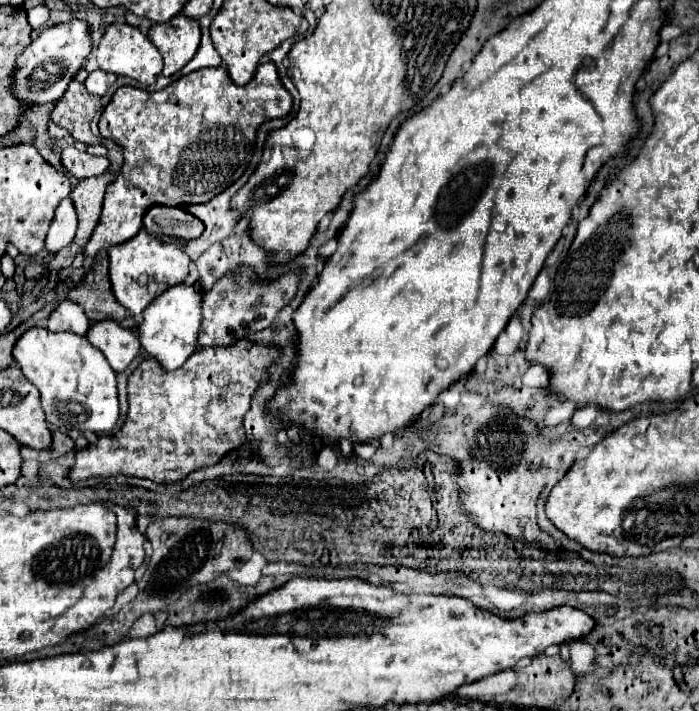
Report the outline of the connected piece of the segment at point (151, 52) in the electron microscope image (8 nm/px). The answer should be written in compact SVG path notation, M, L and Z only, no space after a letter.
M111 24L105 30L99 42L99 48L97 48L97 62L103 72L111 72L117 76L129 76L141 82L143 86L153 86L163 70L163 58L159 50L153 46L153 42L147 36L143 36L137 28L129 24Z

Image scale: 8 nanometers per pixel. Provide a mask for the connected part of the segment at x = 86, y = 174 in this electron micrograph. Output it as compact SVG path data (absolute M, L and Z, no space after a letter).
M65 148L61 154L61 162L65 166L65 170L83 180L83 178L91 178L91 176L99 176L109 168L109 160L103 156L91 156L87 152L79 152L77 148Z

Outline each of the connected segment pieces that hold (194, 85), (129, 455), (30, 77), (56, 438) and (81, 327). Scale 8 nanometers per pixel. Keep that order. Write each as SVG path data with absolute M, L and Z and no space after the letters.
M273 62L259 64L255 78L245 86L233 84L223 66L191 72L159 92L121 86L113 94L109 106L103 110L99 130L103 138L111 138L123 148L125 164L115 182L107 188L101 220L85 248L85 262L83 262L85 270L91 268L93 264L91 260L93 256L97 256L97 252L111 248L115 244L123 244L133 236L137 236L137 232L143 228L143 216L147 208L157 204L169 204L169 206L203 204L221 194L223 190L227 190L247 170L255 152L259 126L267 120L285 118L291 110L293 110L293 96L281 84L277 66Z
M243 338L221 348L197 348L197 352L193 352L193 356L173 372L165 372L153 358L141 362L129 376L129 414L125 426L115 436L103 436L85 450L79 450L69 478L85 480L91 476L125 474L151 478L155 482L175 482L193 470L217 464L227 452L245 444L243 416L251 408L253 394L269 382L269 366L275 364L279 356L279 348Z
M69 20L55 26L45 28L39 38L35 38L29 48L17 60L17 76L13 76L13 92L21 96L21 100L29 100L31 104L47 104L57 102L75 74L85 66L91 54L91 30L85 20Z
M53 432L53 454L59 456L59 454L67 454L67 452L73 452L75 450L75 442L63 434L63 432Z
M63 300L51 312L47 328L51 332L73 332L77 336L87 336L87 332L91 328L91 320L85 316L83 308L79 308L71 300Z

